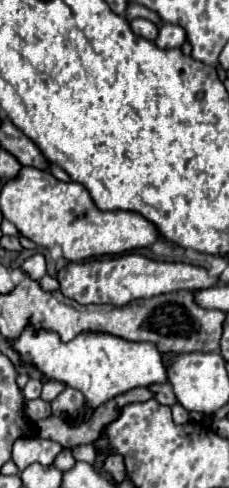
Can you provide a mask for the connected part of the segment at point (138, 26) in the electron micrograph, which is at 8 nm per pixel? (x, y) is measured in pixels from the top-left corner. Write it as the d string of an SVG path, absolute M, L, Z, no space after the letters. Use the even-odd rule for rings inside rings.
M134 18L130 22L130 28L132 28L134 34L138 34L146 40L156 40L156 36L158 36L158 26L154 22L146 20L146 18Z

